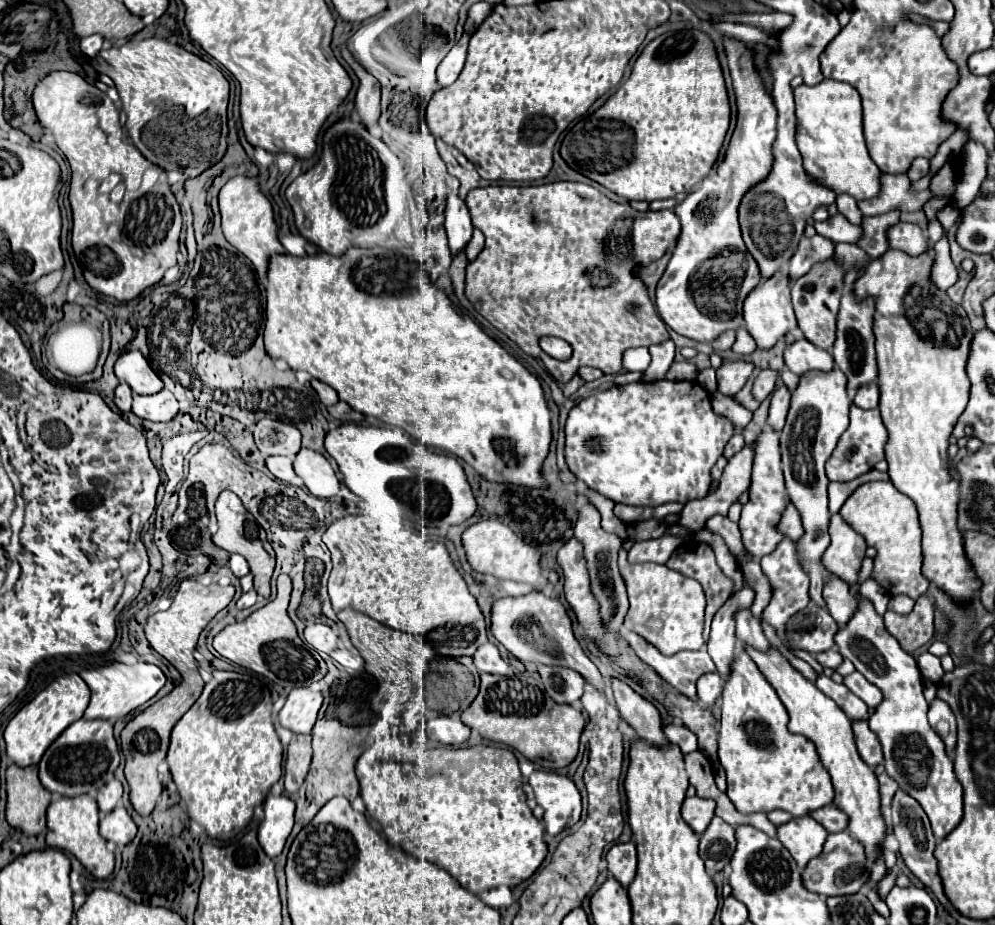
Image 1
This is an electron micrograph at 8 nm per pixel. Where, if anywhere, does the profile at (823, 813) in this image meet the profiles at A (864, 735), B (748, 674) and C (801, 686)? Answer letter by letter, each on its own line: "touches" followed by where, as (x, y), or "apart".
A: apart
B: touches (819, 807)
C: touches (842, 813)

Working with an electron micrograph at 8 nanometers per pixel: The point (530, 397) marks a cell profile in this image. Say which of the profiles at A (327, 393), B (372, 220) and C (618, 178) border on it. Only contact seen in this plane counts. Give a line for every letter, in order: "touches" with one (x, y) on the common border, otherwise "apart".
A: touches (329, 386)
B: touches (346, 252)
C: apart

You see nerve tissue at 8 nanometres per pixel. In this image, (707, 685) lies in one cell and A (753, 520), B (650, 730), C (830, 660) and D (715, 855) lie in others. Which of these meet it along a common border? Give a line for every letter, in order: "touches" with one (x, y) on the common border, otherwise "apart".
A: apart
B: apart
C: apart
D: apart

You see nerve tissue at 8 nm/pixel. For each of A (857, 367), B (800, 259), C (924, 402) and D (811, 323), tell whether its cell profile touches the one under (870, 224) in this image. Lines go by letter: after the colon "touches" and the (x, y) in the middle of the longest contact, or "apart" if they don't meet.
A: apart
B: apart
C: touches (879, 255)
D: apart

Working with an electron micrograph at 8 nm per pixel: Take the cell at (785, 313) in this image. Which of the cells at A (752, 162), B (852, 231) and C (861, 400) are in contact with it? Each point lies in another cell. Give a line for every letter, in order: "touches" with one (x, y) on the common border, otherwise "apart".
A: touches (745, 299)
B: apart
C: apart

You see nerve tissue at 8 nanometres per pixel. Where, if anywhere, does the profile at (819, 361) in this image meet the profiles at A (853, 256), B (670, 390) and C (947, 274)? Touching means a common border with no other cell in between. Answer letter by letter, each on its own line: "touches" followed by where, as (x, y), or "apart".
A: apart
B: apart
C: apart

